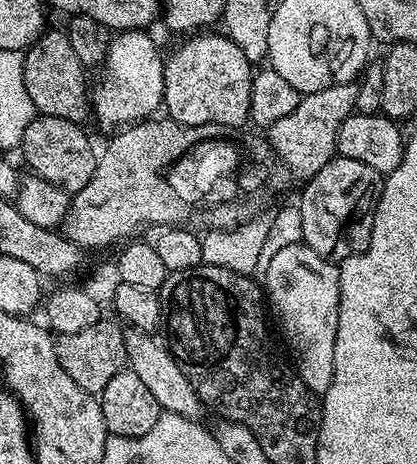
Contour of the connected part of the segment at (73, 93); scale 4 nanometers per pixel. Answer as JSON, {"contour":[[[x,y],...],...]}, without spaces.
{"contour":[[[47,31],[30,46],[29,49],[25,50],[24,56],[22,58],[22,66],[24,67],[24,87],[28,87],[28,95],[32,98],[32,103],[34,104],[35,110],[43,117],[59,117],[60,119],[68,119],[69,121],[76,121],[79,123],[85,122],[85,117],[89,118],[92,113],[92,97],[88,92],[88,85],[86,89],[86,73],[88,73],[87,66],[83,65],[82,60],[76,55],[76,51],[72,51],[72,43],[66,38],[65,32],[58,31],[58,33],[53,33],[53,31]]]}

